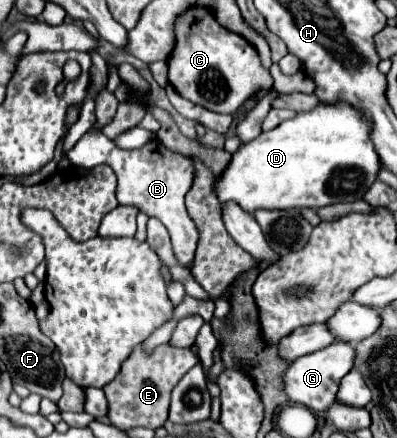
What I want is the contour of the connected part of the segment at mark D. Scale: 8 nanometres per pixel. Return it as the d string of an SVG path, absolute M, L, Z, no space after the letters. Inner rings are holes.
M345 102L339 104L319 104L311 112L301 112L291 120L281 122L269 132L261 132L255 140L241 144L241 148L231 156L229 166L215 178L215 192L221 204L235 202L245 212L255 210L289 210L289 208L323 208L339 202L361 200L363 194L375 182L379 172L379 158L369 140L371 124L367 116L357 112Z

